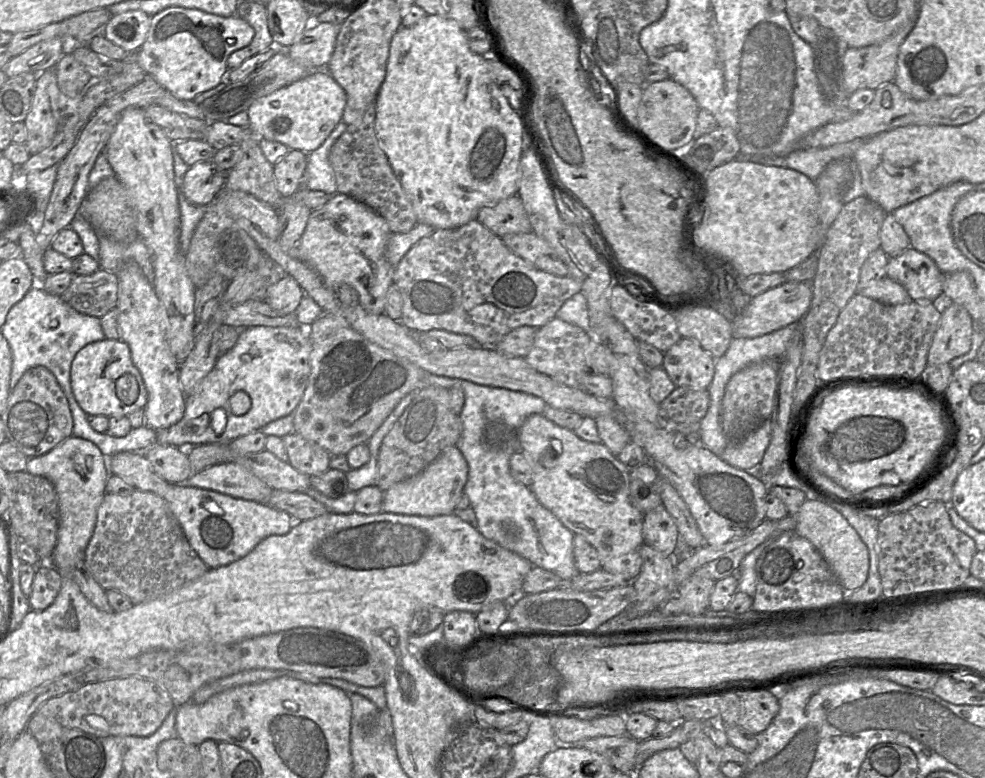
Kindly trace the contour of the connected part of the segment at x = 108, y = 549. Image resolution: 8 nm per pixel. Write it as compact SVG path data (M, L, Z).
M137 489L128 496L105 494L84 564L102 588L122 593L133 605L166 595L210 569L191 547L166 501Z

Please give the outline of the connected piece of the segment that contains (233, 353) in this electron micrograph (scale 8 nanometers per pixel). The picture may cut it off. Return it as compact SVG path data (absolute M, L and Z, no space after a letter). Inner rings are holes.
M254 326L244 328L236 344L220 355L212 370L196 385L194 392L185 397L185 411L176 424L156 431L156 445L187 448L203 444L228 443L251 432L260 431L268 423L289 415L298 406L307 386L310 374L311 345L308 328ZM237 391L245 392L250 398L250 408L242 415L234 415L229 407L229 398Z

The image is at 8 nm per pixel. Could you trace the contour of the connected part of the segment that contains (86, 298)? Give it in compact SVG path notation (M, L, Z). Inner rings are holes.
M99 269L90 275L74 275L70 286L60 297L75 311L101 318L117 306L117 275L103 269Z

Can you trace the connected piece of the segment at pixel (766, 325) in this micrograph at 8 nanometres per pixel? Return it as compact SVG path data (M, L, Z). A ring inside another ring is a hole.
M784 282L749 300L746 308L732 322L733 338L754 338L800 322L812 301L811 282Z

